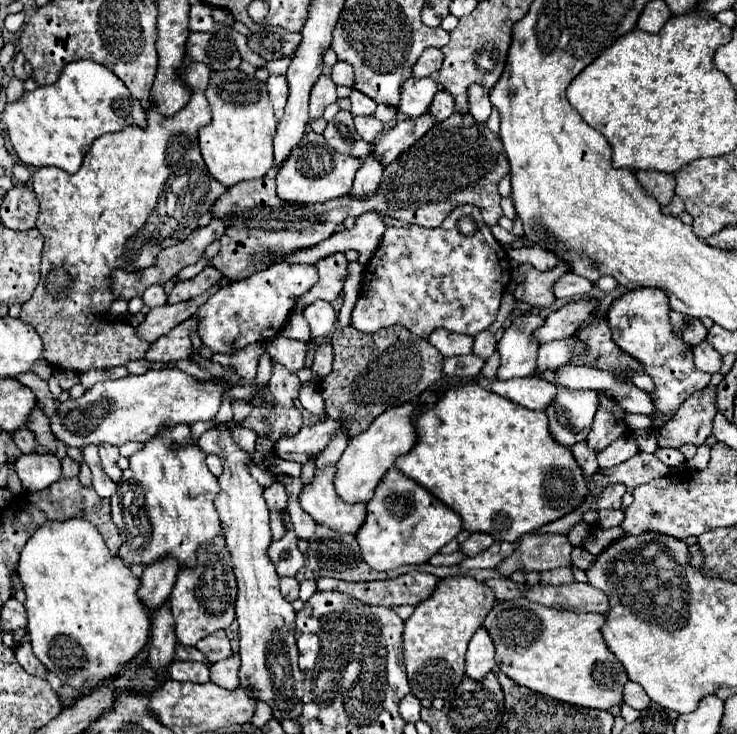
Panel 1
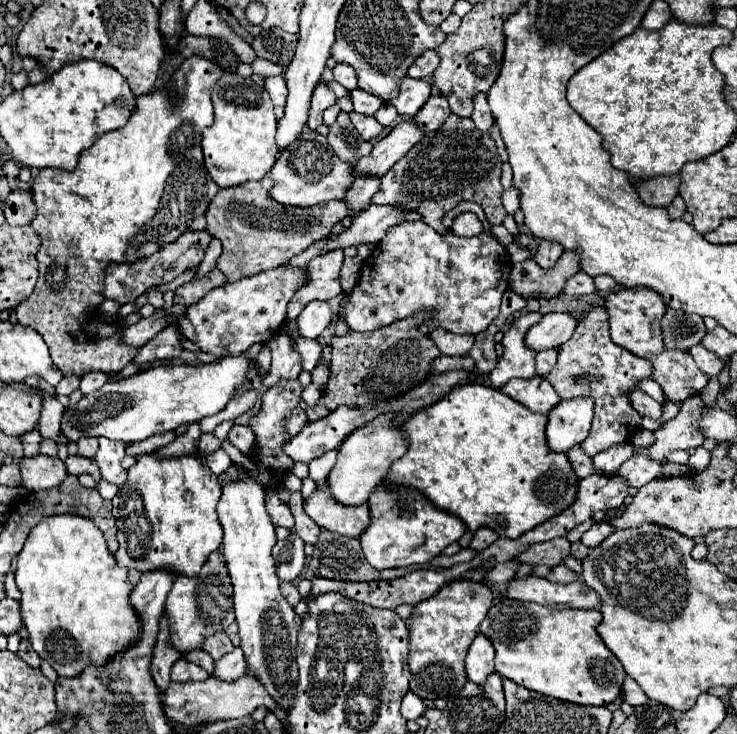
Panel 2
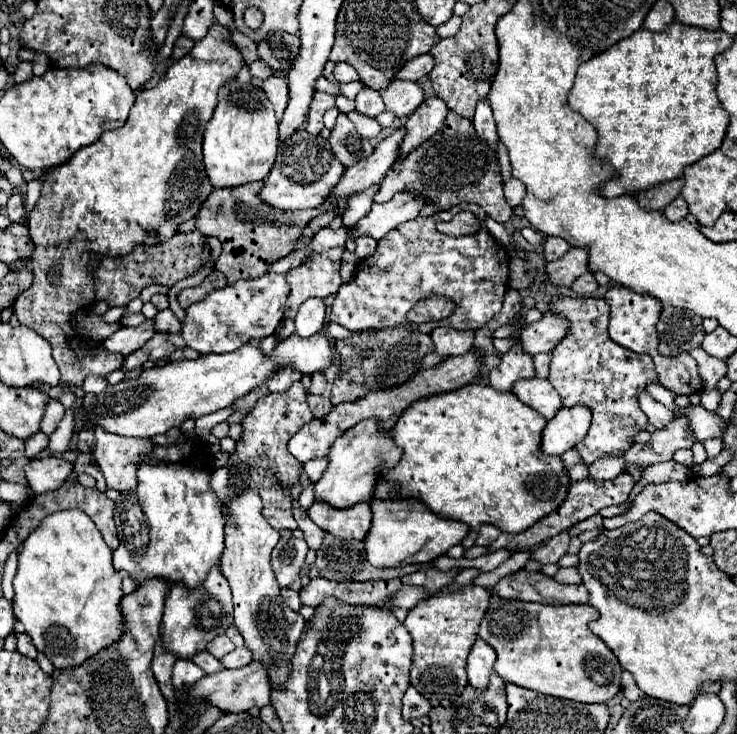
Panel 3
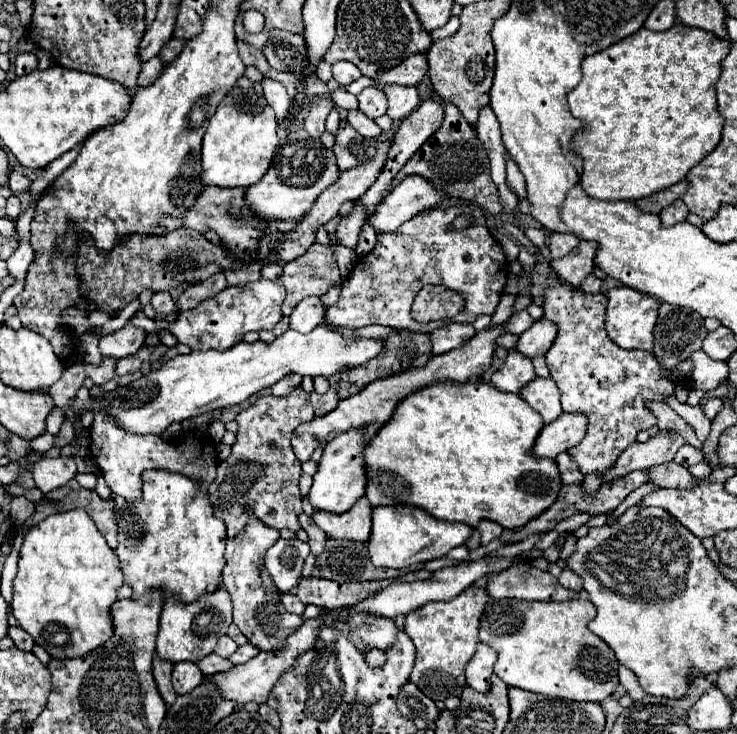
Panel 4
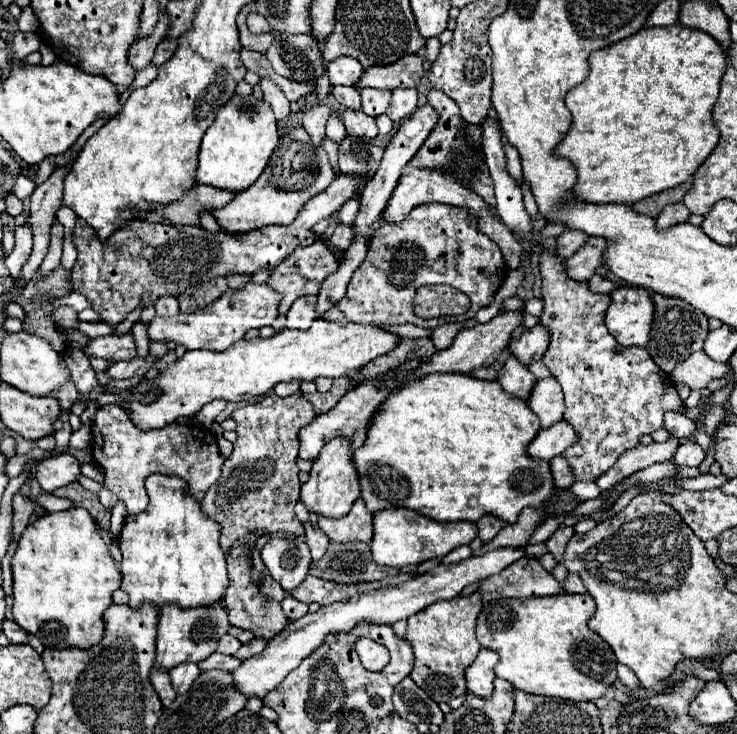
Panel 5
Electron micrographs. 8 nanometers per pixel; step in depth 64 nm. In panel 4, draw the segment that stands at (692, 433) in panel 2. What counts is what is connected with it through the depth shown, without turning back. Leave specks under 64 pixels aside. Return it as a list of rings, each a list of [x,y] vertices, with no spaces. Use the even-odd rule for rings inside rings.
[[[662,430],[660,434],[652,436],[646,444],[634,442],[630,448],[626,448],[616,464],[606,472],[604,482],[616,478],[616,476],[626,476],[634,470],[646,470],[654,464],[664,464],[674,460],[674,454],[680,446],[684,446],[686,440],[682,434],[672,432],[672,430]]]

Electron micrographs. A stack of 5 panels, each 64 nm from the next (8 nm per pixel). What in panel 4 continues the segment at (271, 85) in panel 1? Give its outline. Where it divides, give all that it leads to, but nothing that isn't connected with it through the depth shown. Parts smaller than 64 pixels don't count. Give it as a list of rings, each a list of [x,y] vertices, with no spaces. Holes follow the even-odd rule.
[[[264,78],[264,80],[262,80],[262,86],[264,86],[264,98],[266,98],[268,104],[274,108],[278,122],[282,122],[284,116],[288,114],[288,108],[292,106],[292,98],[288,96],[286,88],[284,88],[280,82],[276,82],[276,80]]]

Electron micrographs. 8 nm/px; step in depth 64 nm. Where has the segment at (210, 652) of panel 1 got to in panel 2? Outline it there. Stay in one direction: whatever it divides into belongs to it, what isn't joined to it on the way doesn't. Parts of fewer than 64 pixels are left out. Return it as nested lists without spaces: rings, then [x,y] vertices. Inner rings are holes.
[[[216,632],[216,634],[212,634],[210,638],[204,640],[204,644],[202,644],[200,648],[202,648],[204,652],[208,652],[214,660],[220,660],[224,654],[228,654],[228,652],[234,650],[234,646],[232,646],[230,638],[226,636],[226,632]]]

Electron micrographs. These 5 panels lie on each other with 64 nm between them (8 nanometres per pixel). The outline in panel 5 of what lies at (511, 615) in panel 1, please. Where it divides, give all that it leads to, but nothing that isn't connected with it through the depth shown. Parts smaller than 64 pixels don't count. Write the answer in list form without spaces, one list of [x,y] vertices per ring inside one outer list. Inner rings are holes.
[[[560,594],[550,598],[526,598],[526,600],[494,600],[486,602],[476,626],[480,646],[498,652],[500,662],[494,666],[498,678],[508,680],[518,690],[528,694],[540,694],[564,700],[596,700],[616,680],[616,656],[612,648],[588,628],[588,620],[594,616],[594,600],[588,594]]]

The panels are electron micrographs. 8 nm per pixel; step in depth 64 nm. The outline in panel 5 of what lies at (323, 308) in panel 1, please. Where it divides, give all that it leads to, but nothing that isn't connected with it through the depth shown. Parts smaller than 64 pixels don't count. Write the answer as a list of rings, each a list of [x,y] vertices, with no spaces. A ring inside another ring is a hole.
[[[302,296],[300,300],[296,300],[290,312],[286,314],[286,328],[308,330],[312,322],[320,318],[316,312],[316,302],[318,302],[316,296]]]

